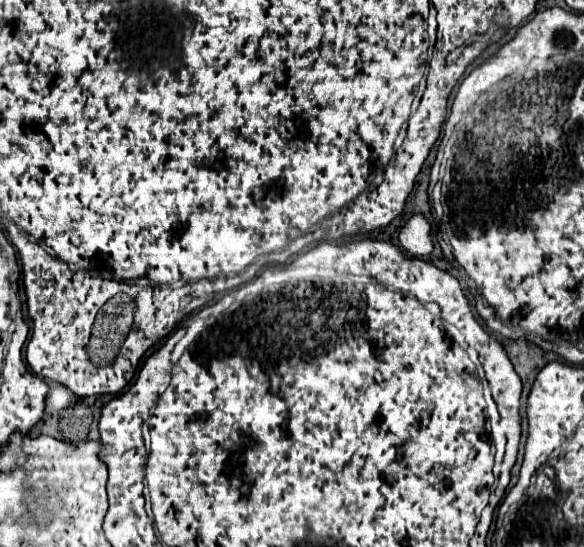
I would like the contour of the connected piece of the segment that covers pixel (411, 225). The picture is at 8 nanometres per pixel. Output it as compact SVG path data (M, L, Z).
M413 214L407 224L401 228L399 242L405 252L411 256L427 256L433 250L433 238L431 238L431 224L423 214Z

